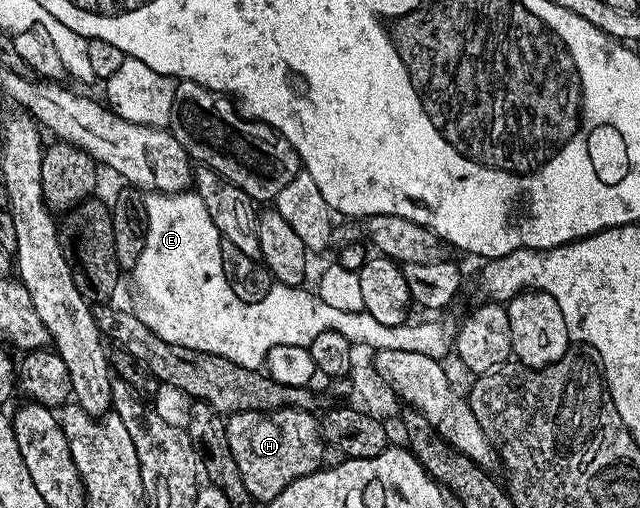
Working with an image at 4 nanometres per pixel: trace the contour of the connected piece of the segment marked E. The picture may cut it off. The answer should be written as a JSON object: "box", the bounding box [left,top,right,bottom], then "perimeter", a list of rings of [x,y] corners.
{"box":[131,189,458,370],"perimeter":[[[187,189],[177,194],[149,192],[144,195],[144,199],[147,240],[143,244],[143,256],[139,256],[139,264],[135,264],[131,271],[133,286],[137,289],[135,313],[139,320],[143,320],[143,324],[147,324],[147,328],[151,328],[151,332],[155,332],[155,336],[167,340],[172,346],[223,356],[248,370],[261,370],[271,348],[279,344],[307,348],[315,340],[315,336],[320,336],[323,332],[340,332],[347,336],[349,342],[369,344],[375,351],[423,352],[438,360],[444,359],[444,354],[454,349],[458,323],[449,318],[442,322],[417,322],[414,326],[404,324],[388,327],[387,324],[379,324],[366,310],[347,312],[331,308],[312,289],[280,284],[273,285],[267,296],[258,302],[238,300],[223,272],[221,233],[219,228],[215,228],[211,215],[207,213],[207,204],[203,204],[201,197],[192,189]]]}

